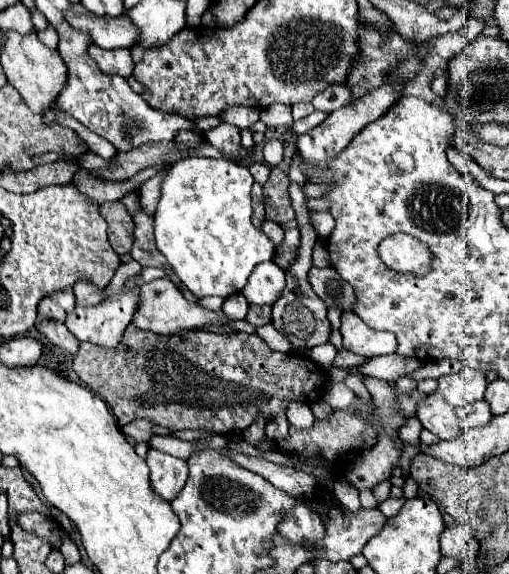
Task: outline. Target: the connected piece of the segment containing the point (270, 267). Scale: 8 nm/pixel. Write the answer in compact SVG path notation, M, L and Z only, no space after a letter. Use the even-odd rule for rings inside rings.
M264 261L254 267L242 295L248 303L274 303L282 295L284 285L284 271L274 261Z

